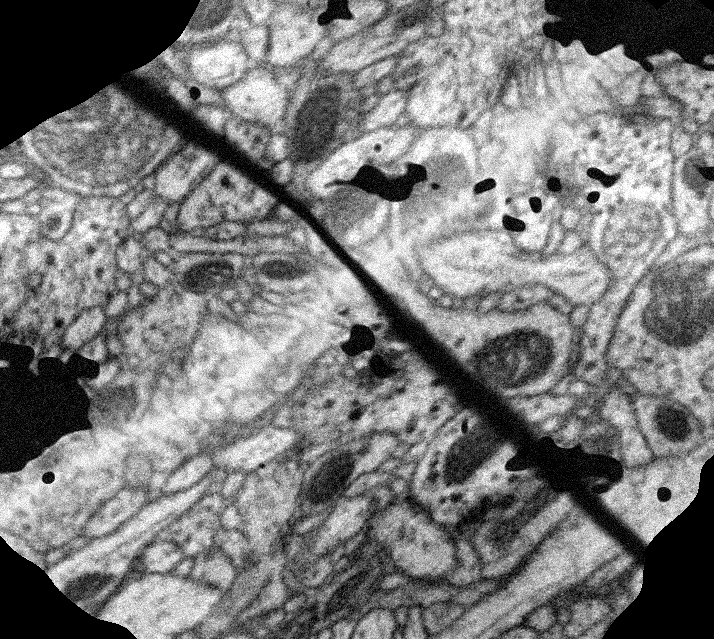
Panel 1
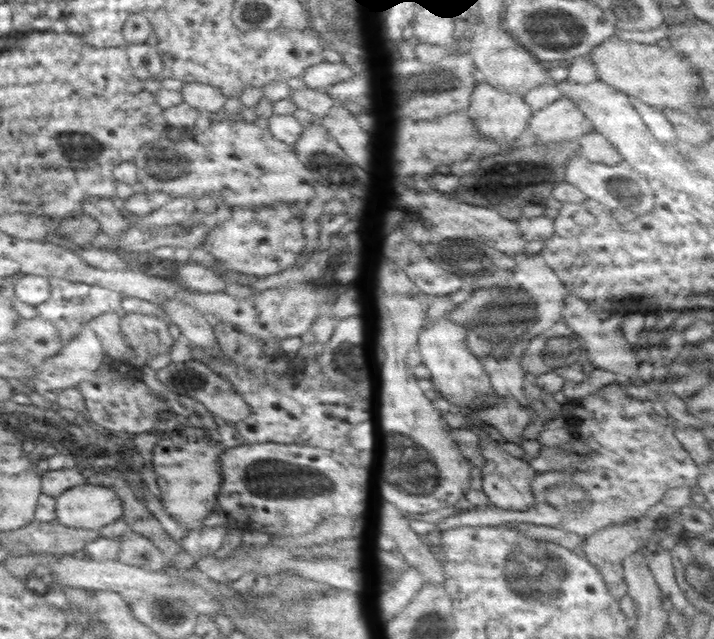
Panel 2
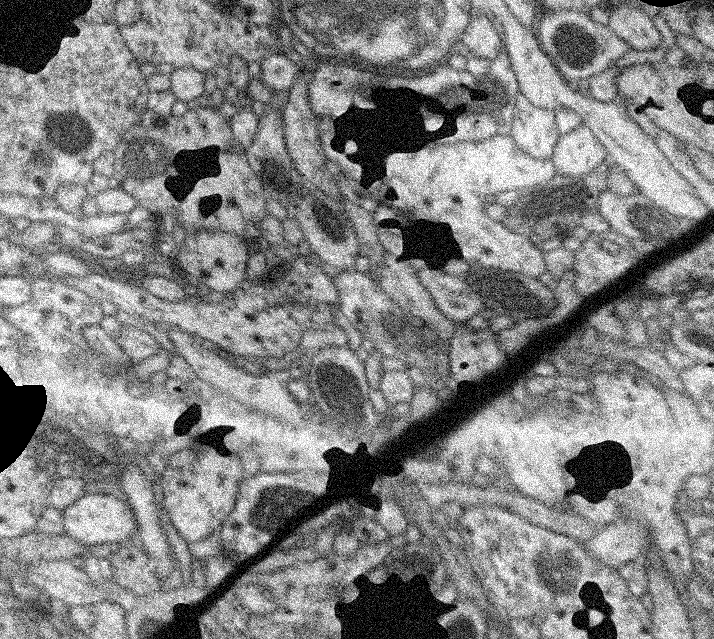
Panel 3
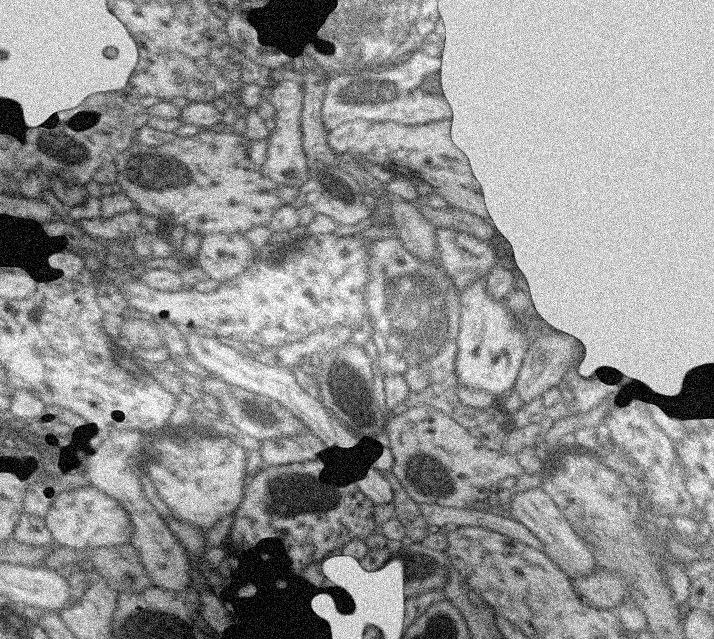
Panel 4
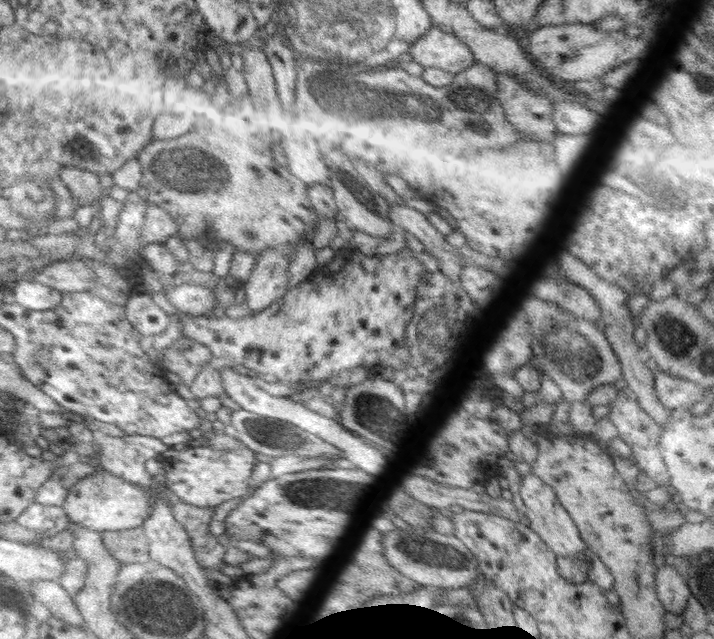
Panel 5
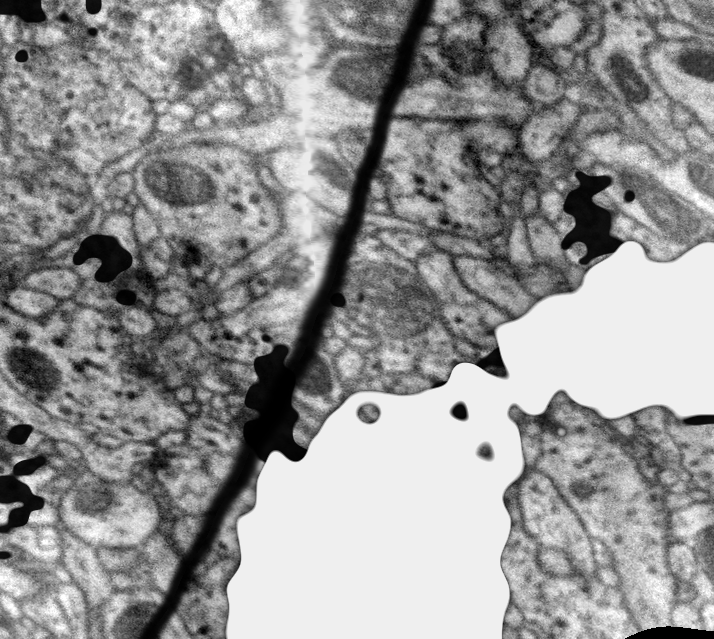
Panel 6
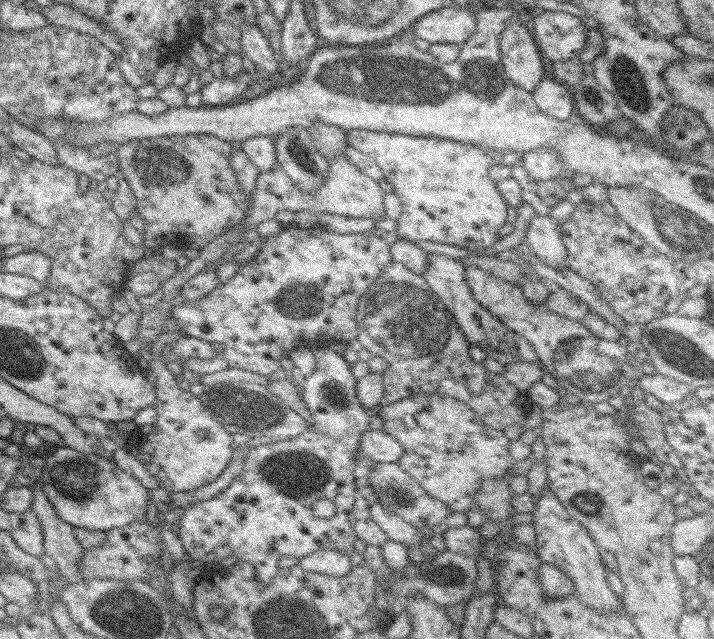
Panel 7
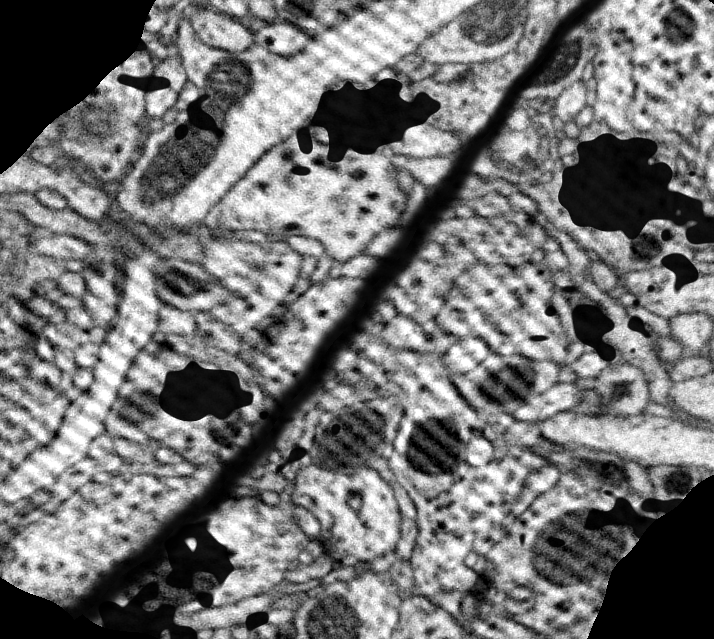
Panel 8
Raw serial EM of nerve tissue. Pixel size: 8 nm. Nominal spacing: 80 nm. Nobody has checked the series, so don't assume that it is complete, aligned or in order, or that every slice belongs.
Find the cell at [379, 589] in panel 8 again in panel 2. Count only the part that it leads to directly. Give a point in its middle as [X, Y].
[89, 507]

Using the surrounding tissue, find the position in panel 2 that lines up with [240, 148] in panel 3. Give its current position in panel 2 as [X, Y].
[280, 147]

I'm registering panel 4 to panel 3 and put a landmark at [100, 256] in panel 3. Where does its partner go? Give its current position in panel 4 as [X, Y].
[109, 252]

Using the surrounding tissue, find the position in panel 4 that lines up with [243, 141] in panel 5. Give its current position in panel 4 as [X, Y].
[221, 154]

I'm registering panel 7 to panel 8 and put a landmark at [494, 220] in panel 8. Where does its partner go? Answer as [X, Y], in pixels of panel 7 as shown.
[501, 386]

